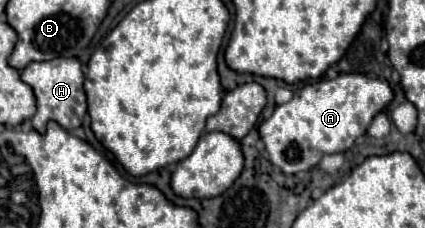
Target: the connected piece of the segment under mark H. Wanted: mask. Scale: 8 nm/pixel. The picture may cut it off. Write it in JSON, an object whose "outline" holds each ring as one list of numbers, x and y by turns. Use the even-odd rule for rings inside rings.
{"outline":[[54,58,50,62,32,62,22,70,22,80,34,90,36,114,32,116,32,128,40,134,46,132,50,120,58,122,64,130,74,130,86,116,86,94,82,88,84,74,76,58]]}

